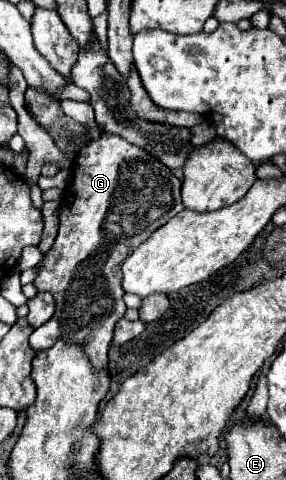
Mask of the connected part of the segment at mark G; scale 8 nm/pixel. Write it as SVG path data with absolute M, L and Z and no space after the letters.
M103 133L97 141L93 141L77 155L73 177L65 187L61 201L65 205L59 211L59 233L51 251L45 255L35 279L39 291L53 293L57 309L45 325L37 327L31 333L29 343L35 351L41 351L43 347L55 345L55 341L61 337L67 341L77 341L85 345L85 353L89 355L91 363L97 369L103 369L107 367L107 349L113 337L113 327L125 315L121 263L131 255L131 249L139 247L151 237L153 231L157 231L171 217L185 209L181 201L181 181L157 157L143 153L143 149L131 145L129 141L123 141L123 137Z

